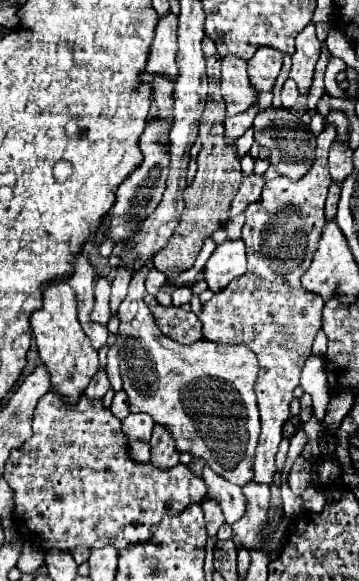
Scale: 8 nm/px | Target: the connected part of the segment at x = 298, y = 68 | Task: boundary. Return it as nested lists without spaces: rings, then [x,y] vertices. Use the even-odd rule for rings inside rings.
[[[309,24],[303,34],[297,36],[297,52],[291,56],[293,58],[293,68],[289,76],[297,82],[299,92],[303,96],[309,94],[309,88],[313,84],[313,68],[315,62],[319,60],[321,52],[321,42],[315,36],[315,26]]]

